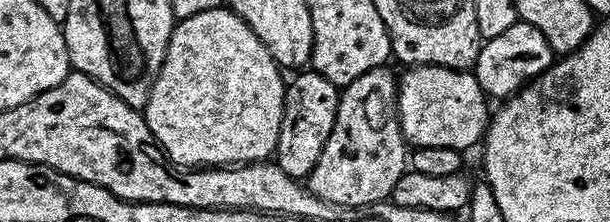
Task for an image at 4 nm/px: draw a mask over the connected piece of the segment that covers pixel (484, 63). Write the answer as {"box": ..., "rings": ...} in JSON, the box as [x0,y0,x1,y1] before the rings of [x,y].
{"box":[473,21,557,100],"rings":[[[517,21],[513,28],[501,32],[501,36],[488,38],[480,45],[473,73],[484,94],[492,99],[506,100],[516,94],[522,86],[532,82],[538,74],[545,73],[556,58],[557,55],[551,49],[549,40],[545,40],[541,28],[533,28],[533,24]]]}

